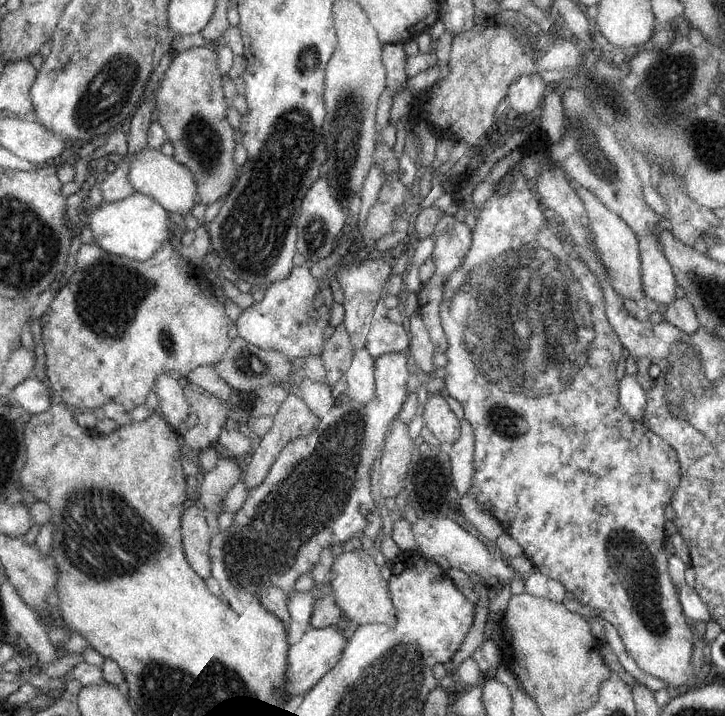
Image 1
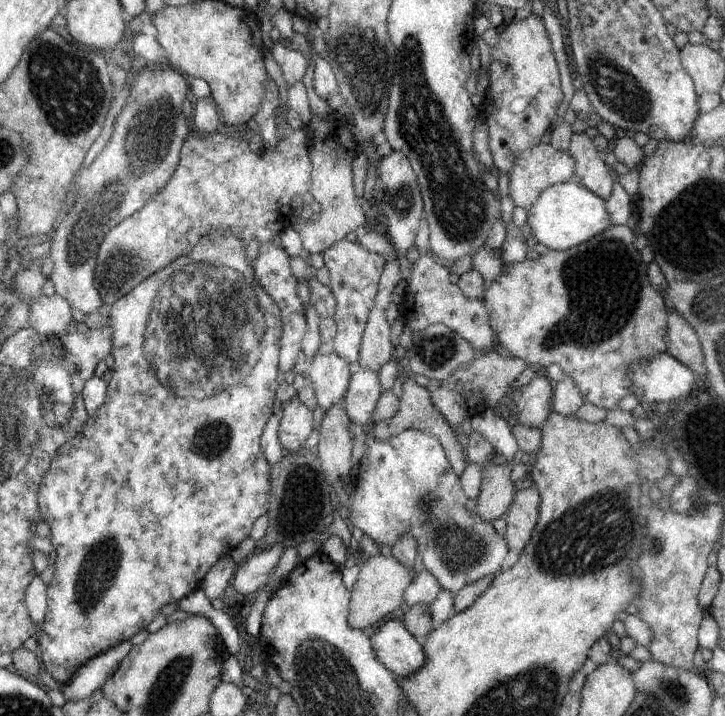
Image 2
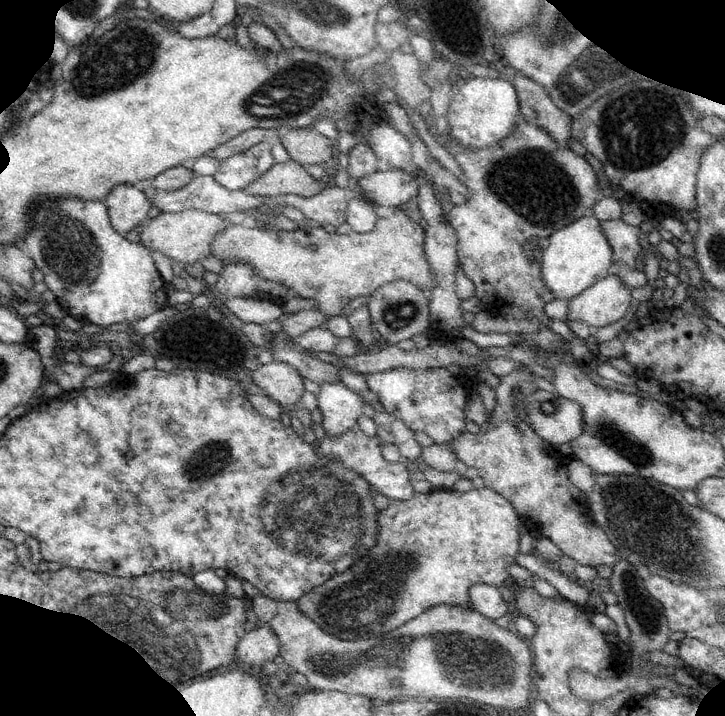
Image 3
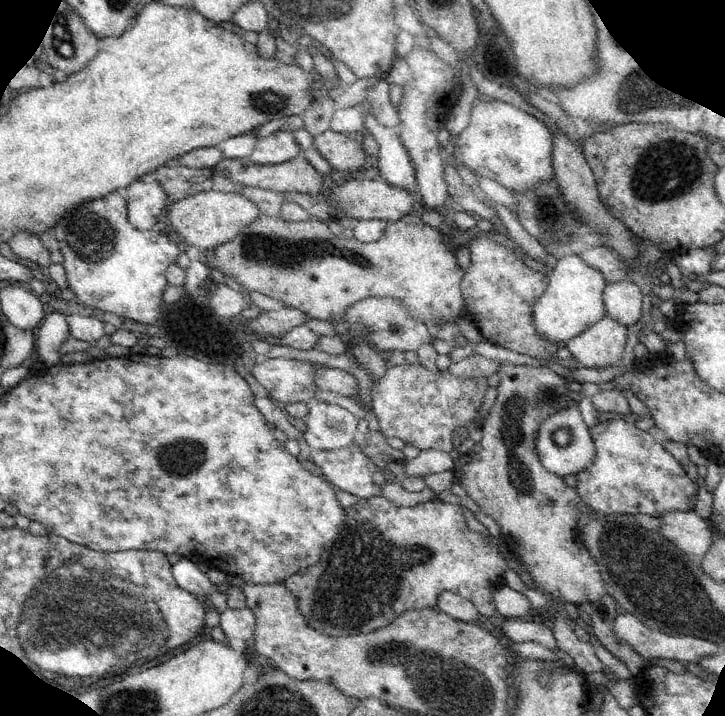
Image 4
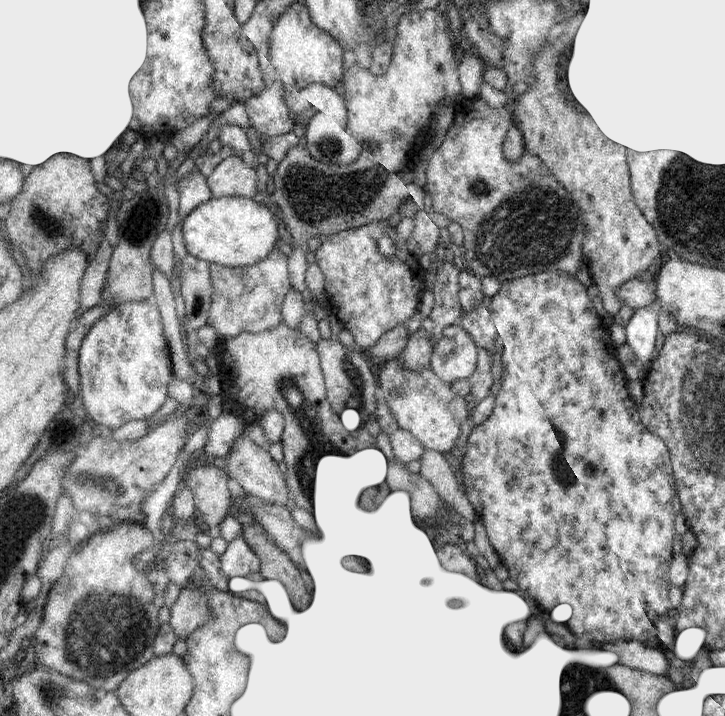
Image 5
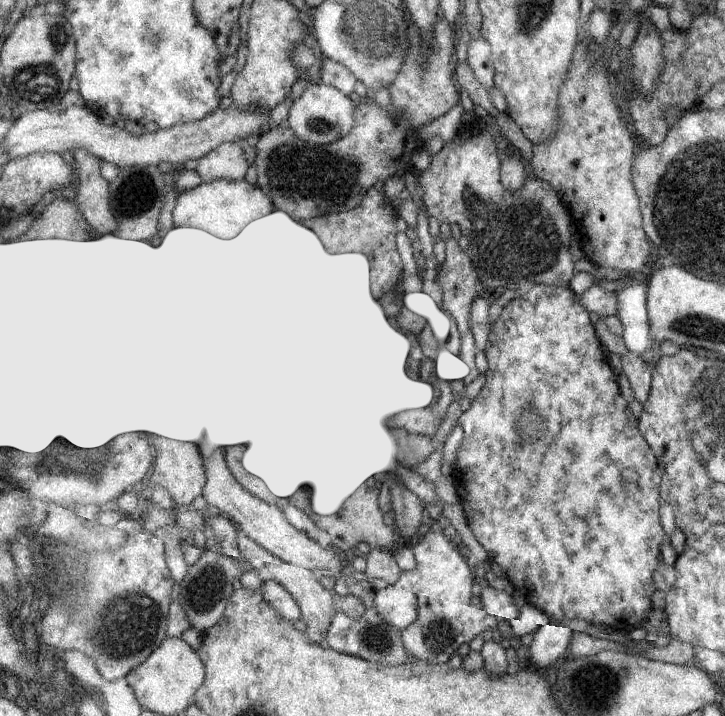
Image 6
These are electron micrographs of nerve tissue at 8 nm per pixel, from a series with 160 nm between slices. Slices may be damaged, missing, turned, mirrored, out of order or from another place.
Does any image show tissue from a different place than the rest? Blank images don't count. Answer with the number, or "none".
none

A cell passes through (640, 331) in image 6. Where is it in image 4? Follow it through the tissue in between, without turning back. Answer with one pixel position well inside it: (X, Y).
(187, 575)

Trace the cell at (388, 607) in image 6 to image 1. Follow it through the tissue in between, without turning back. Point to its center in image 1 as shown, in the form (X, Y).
(318, 649)

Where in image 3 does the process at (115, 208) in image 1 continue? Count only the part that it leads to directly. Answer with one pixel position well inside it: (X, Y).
(578, 256)

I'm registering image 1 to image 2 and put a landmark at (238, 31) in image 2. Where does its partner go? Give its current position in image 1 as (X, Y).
(480, 43)

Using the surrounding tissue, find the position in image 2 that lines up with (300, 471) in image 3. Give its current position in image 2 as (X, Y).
(232, 358)

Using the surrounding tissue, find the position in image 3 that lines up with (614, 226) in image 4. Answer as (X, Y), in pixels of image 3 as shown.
(599, 200)

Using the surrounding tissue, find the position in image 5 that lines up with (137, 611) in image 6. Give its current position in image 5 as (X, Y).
(133, 620)

